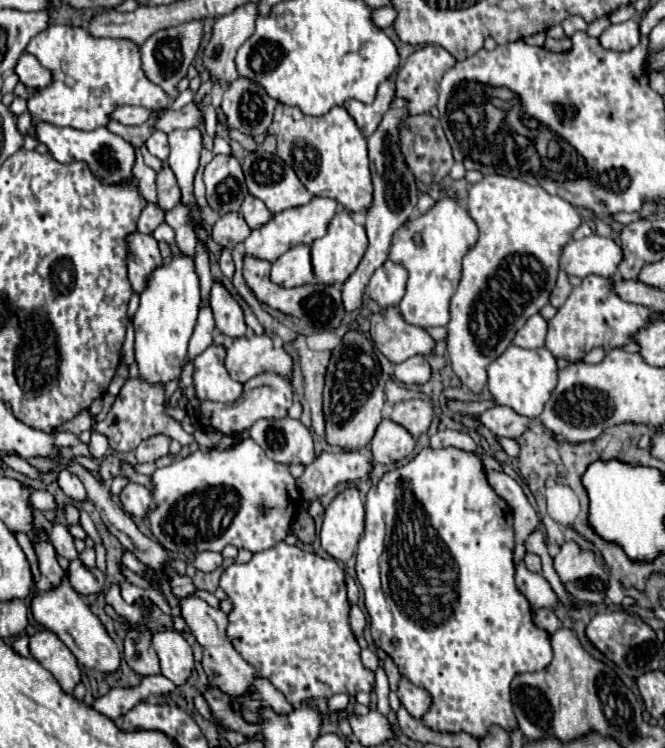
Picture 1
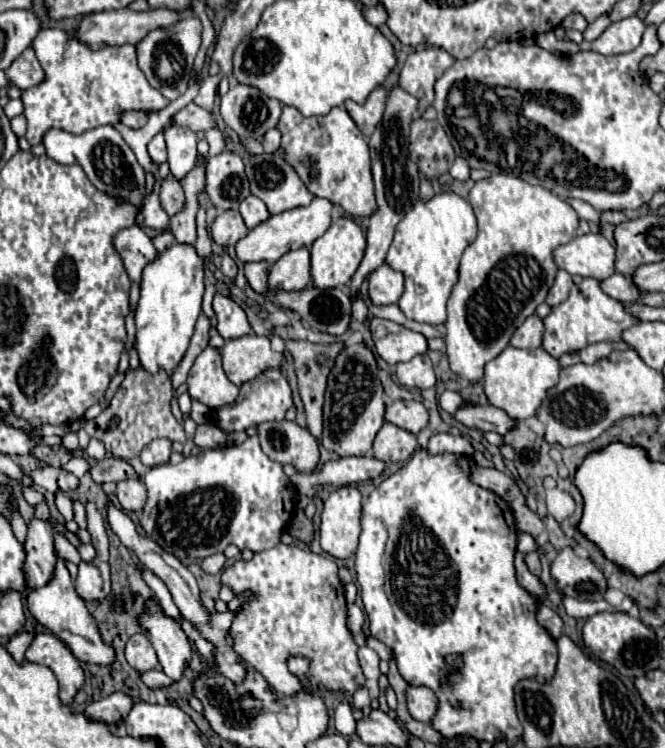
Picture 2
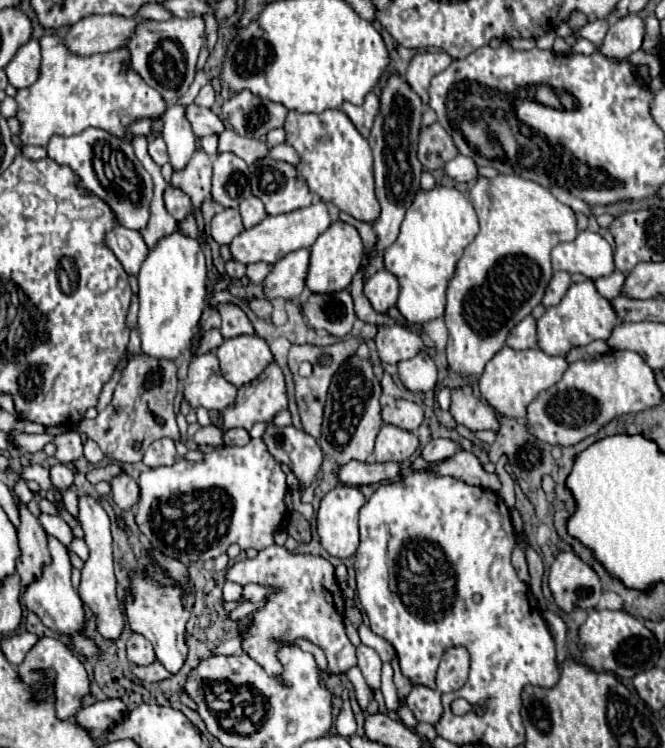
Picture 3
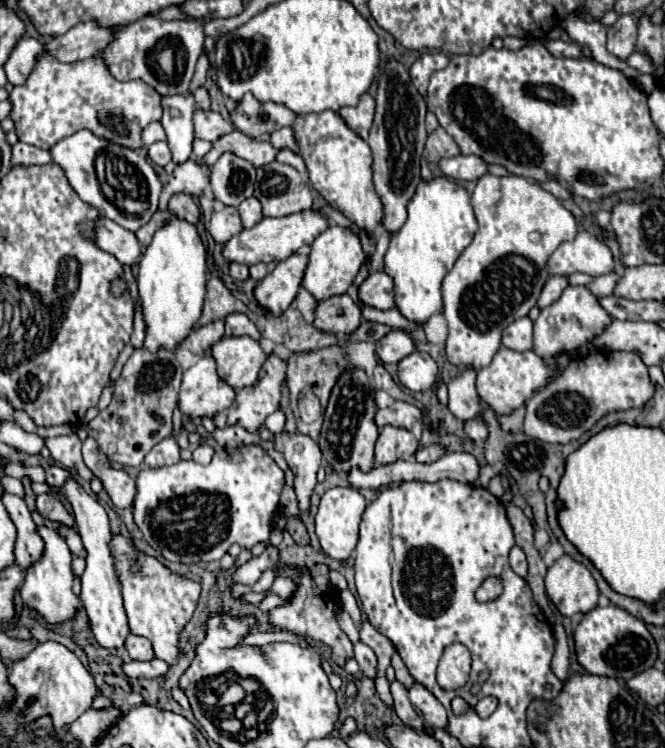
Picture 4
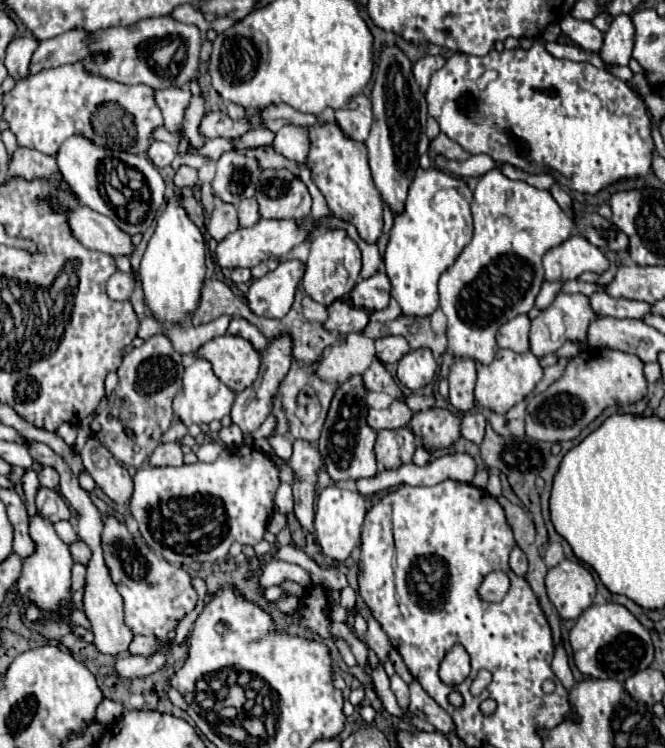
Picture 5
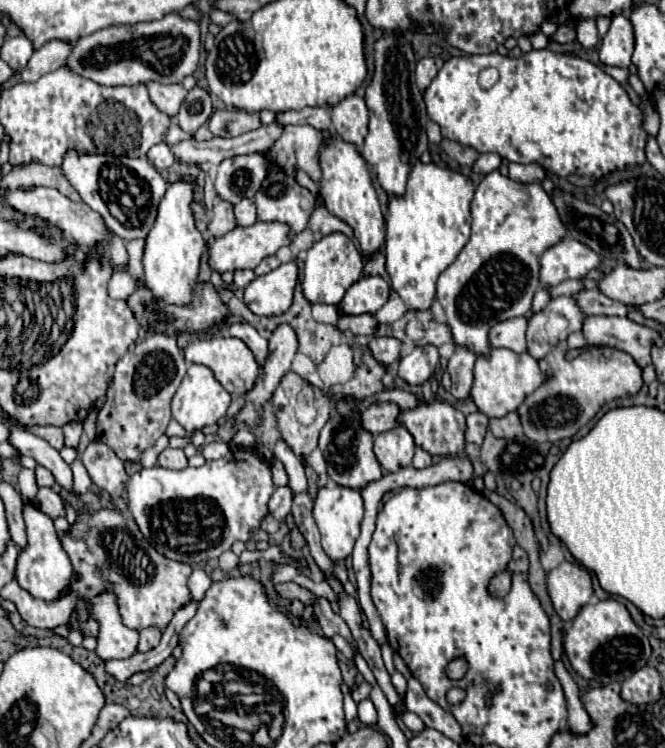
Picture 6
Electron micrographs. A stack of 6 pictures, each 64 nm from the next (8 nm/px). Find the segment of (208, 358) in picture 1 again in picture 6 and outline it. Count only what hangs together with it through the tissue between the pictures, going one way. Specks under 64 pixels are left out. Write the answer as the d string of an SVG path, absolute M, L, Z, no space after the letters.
M192 364L178 388L178 392L172 398L172 418L186 430L202 430L204 426L216 424L230 406L230 394L222 388L222 384L214 378L210 368L204 368L200 364Z

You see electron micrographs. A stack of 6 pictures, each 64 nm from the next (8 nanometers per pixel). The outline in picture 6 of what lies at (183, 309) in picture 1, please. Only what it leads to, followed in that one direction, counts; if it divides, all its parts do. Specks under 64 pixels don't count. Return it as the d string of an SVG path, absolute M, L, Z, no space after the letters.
M176 180L170 182L166 188L166 194L160 200L156 222L146 238L146 250L144 250L144 282L152 290L152 294L168 304L190 304L192 302L192 290L198 280L200 270L200 258L204 254L206 242L202 234L198 232L194 224L194 180Z

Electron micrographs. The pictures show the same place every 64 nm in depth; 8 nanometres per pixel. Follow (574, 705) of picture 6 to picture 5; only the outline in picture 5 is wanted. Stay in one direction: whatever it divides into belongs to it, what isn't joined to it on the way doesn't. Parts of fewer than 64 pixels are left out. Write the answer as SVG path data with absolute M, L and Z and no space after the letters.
M560 644L560 648L556 650L556 656L554 656L554 662L552 662L552 672L558 676L558 680L564 684L564 688L570 692L574 688L574 676L568 668L568 656L566 656L566 650L564 646Z

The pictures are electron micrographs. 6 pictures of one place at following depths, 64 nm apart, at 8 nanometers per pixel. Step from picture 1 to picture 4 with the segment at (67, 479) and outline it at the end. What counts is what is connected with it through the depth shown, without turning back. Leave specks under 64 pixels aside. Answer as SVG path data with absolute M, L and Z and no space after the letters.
M52 464L50 468L46 468L46 484L50 488L56 488L58 490L64 484L64 480L68 478L68 474L70 474L70 470L62 468L60 464Z

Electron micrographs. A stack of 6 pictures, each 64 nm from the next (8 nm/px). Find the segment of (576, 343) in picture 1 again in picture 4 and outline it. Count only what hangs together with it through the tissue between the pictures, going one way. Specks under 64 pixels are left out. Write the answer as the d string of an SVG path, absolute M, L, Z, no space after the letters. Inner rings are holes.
M568 286L554 304L550 304L540 312L538 320L534 322L534 352L538 356L556 356L562 350L580 348L588 344L592 336L596 336L596 332L602 332L610 320L612 318L598 304L598 298L592 296L586 286ZM548 316L556 318L558 328L554 328L548 322Z

